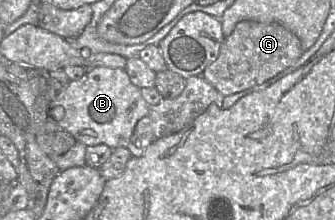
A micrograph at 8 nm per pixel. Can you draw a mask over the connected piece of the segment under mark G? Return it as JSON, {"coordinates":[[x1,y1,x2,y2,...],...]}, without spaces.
{"coordinates":[[241,21,236,24,232,33,225,37,217,59,204,70,201,76,216,90,227,96,263,84,287,67,292,66,301,57,302,53,299,38,282,25,276,22]]}

